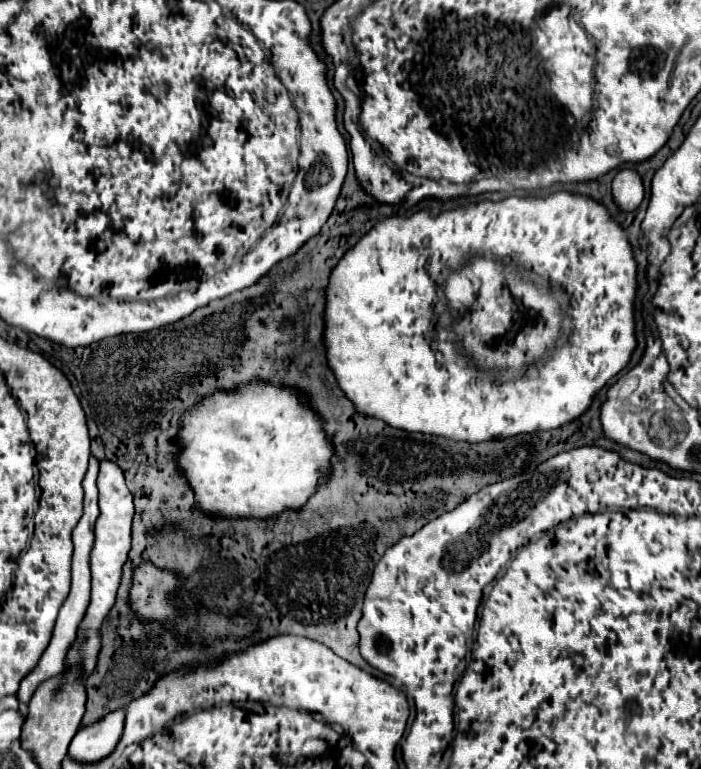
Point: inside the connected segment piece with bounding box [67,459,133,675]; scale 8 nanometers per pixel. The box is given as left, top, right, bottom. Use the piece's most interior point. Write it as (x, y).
(113, 526)

